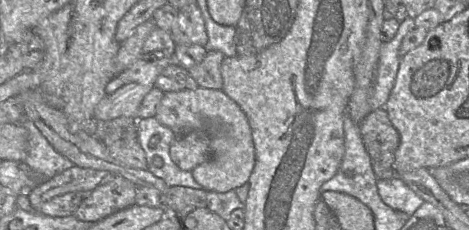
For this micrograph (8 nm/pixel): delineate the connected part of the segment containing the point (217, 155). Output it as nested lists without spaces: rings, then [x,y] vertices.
[[[197,87],[193,90],[166,92],[155,118],[177,136],[205,131],[210,136],[211,157],[192,170],[194,180],[206,191],[225,193],[248,183],[255,165],[255,148],[245,113],[222,90]]]

